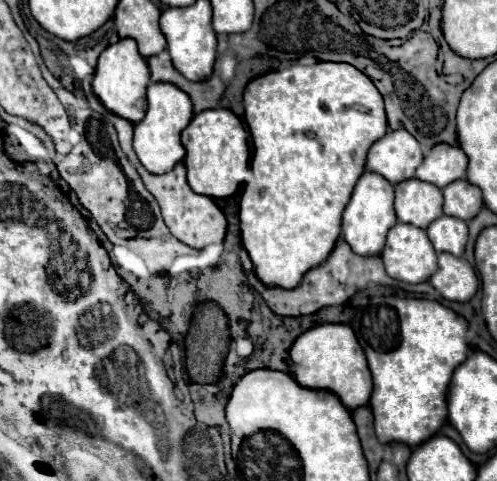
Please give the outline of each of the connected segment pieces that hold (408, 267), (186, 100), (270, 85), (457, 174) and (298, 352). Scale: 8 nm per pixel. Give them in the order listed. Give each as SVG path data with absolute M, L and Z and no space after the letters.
M403 222L389 230L381 260L391 278L409 284L429 280L437 268L437 252L431 248L427 232Z
M155 82L147 86L147 114L141 122L135 124L133 148L141 164L149 172L163 174L183 160L185 148L179 136L181 130L191 122L191 118L193 118L193 104L191 98L181 88L175 88L175 84L155 84Z
M319 62L313 66L291 64L289 68L255 76L245 86L243 106L253 140L251 170L255 178L245 184L241 194L241 240L263 284L295 288L307 270L319 266L331 254L341 234L341 214L365 170L367 150L389 130L383 96L359 68Z
M435 144L431 152L423 158L415 172L415 178L445 188L447 184L465 178L467 154L459 146Z
M317 324L309 328L291 346L291 360L295 362L293 376L301 386L331 390L349 410L369 404L373 388L371 372L367 368L363 348L359 346L349 324Z

